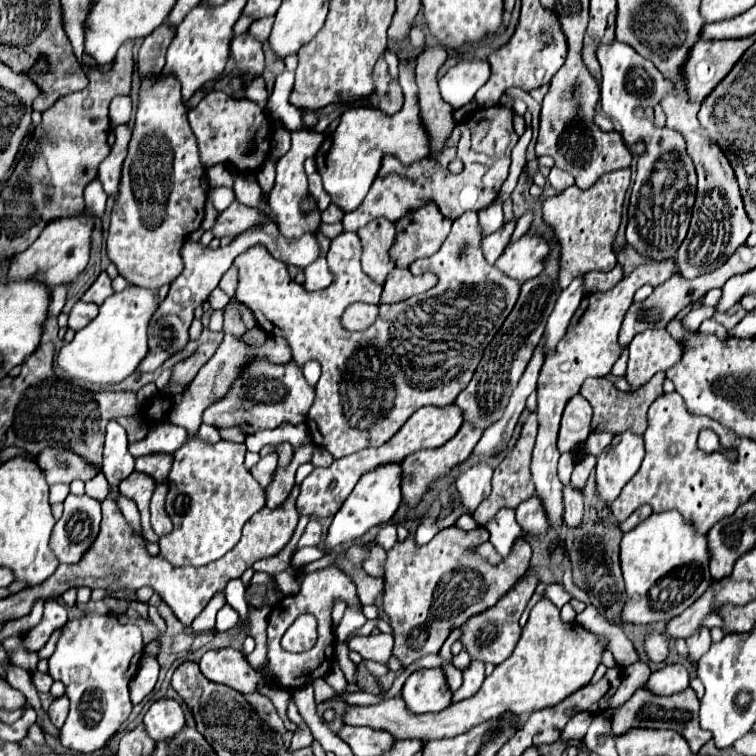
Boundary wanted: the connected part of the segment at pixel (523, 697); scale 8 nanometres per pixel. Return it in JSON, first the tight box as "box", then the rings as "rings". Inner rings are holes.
{"box":[346,597,604,739],"rings":[[[542,597],[530,613],[528,623],[522,629],[522,637],[514,653],[500,663],[492,675],[488,675],[474,697],[452,703],[438,713],[414,715],[402,705],[402,697],[382,701],[378,705],[350,707],[346,711],[346,725],[368,725],[394,733],[398,739],[442,739],[466,733],[474,725],[498,717],[502,711],[514,711],[526,721],[534,711],[552,707],[588,685],[604,651],[604,641],[582,629],[578,623],[562,623],[560,609],[546,597]]]}

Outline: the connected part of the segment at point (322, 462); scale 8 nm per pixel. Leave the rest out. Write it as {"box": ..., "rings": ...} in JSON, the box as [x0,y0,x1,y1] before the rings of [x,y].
{"box":[310,445,334,467],"rings":[[[314,445],[314,453],[312,453],[312,461],[310,461],[314,467],[318,467],[318,465],[320,467],[326,467],[326,465],[330,465],[332,459],[334,457],[322,445]]]}

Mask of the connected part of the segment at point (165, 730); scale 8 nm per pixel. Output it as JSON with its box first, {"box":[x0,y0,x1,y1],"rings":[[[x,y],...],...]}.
{"box":[144,697,186,743],"rings":[[[170,697],[154,701],[144,715],[144,727],[156,743],[172,739],[186,727],[186,705]]]}

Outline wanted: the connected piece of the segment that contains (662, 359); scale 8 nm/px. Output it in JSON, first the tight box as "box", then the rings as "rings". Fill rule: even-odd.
{"box":[626,329,684,389],"rings":[[[646,329],[630,343],[626,379],[632,383],[632,389],[638,389],[654,373],[666,371],[670,365],[678,363],[682,353],[684,345],[680,345],[666,329]]]}

